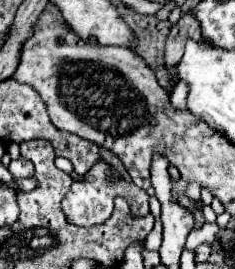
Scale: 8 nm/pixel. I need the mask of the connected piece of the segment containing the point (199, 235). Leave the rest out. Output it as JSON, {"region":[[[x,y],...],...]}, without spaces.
{"region":[[[203,224],[201,230],[193,230],[189,236],[187,236],[187,248],[195,250],[199,244],[207,244],[211,246],[213,240],[217,238],[217,232],[219,232],[219,226],[217,224]]]}

